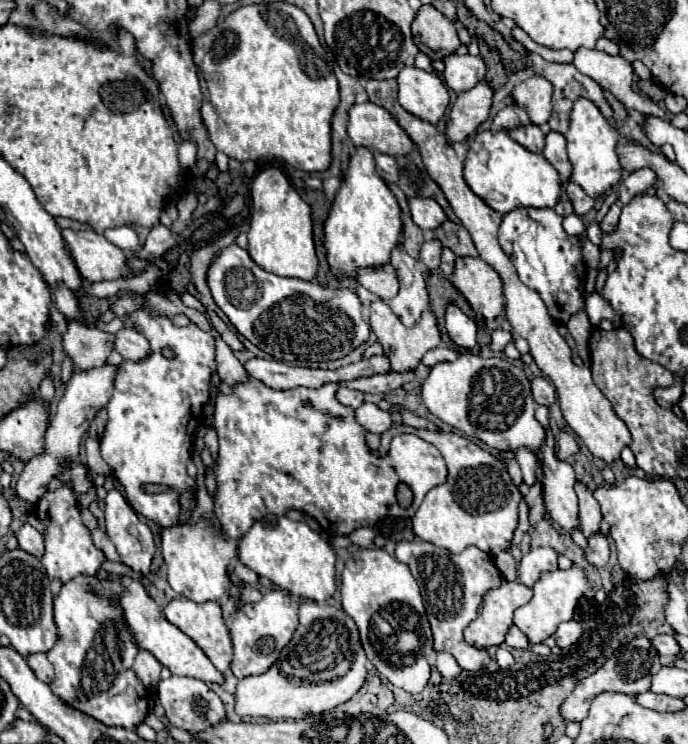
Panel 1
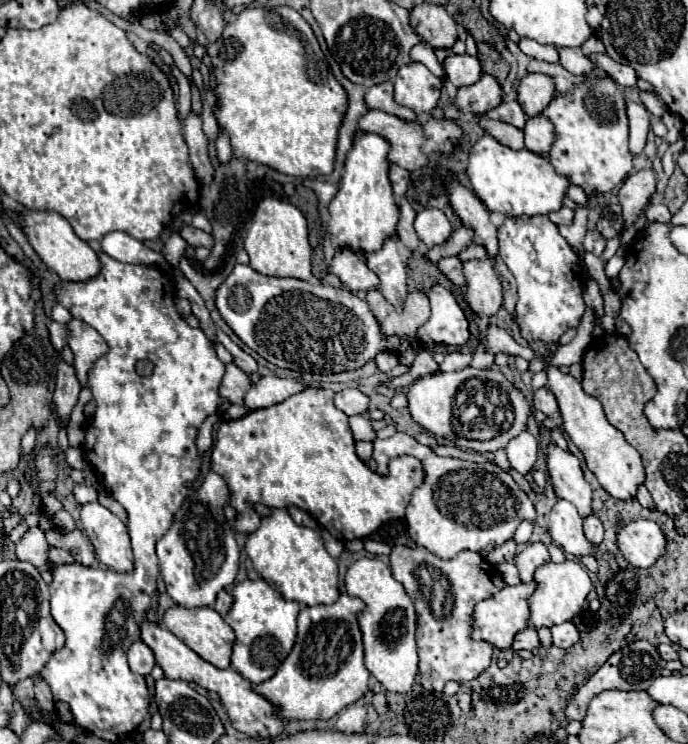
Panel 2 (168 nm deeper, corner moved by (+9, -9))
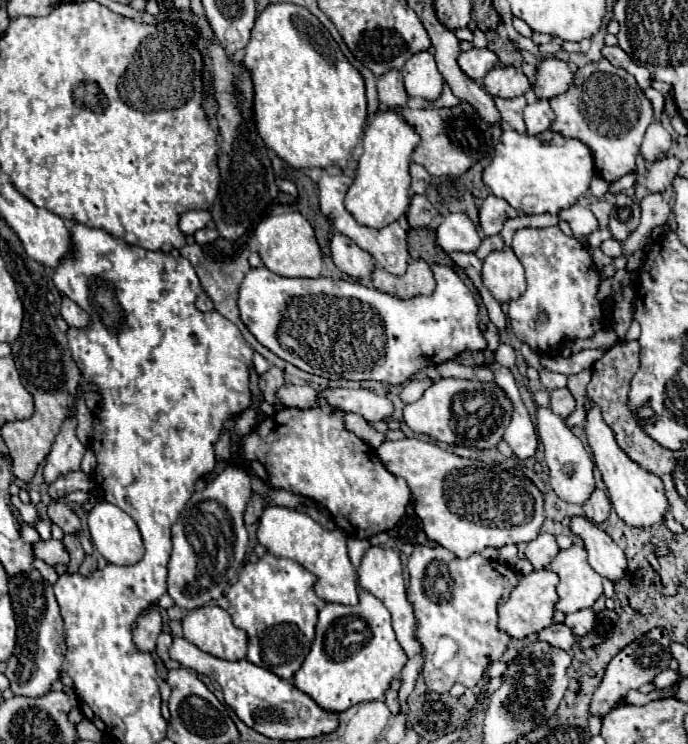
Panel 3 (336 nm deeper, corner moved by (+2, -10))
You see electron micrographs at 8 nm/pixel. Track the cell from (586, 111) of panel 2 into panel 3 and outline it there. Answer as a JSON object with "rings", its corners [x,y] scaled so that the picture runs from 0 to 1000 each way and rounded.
{"rings":[[[881,79],[843,90],[834,98],[831,117],[823,125],[805,130],[799,144],[808,152],[802,176],[820,181],[823,187],[843,187],[849,195],[855,195],[869,238],[892,246],[901,238],[922,233],[922,214],[930,203],[939,171],[951,163],[951,157],[945,136],[936,130],[916,98],[892,90]]]}

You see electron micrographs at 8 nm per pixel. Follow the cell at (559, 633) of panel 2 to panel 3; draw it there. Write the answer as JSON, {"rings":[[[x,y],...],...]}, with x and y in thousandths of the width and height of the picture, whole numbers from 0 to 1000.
{"rings":[[[846,819],[846,821],[837,821],[837,824],[823,827],[823,835],[820,835],[820,837],[828,843],[828,848],[831,848],[837,856],[846,856],[846,853],[852,853],[855,848],[860,848],[863,829],[866,829],[866,824],[863,824],[860,819]]]}

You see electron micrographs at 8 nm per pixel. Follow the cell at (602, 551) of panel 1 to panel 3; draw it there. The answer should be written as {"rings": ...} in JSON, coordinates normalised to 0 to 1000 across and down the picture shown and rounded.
{"rings":[[[866,657],[860,663],[860,668],[849,676],[849,690],[852,695],[858,695],[858,700],[863,703],[878,703],[884,700],[884,690],[887,690],[887,673],[878,665],[878,660]]]}

